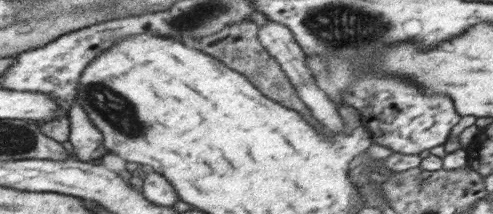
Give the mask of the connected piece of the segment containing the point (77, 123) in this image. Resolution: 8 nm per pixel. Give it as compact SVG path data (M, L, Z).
M74 103L68 115L69 141L73 147L73 153L80 161L96 163L103 150L102 133L92 125L88 115Z

